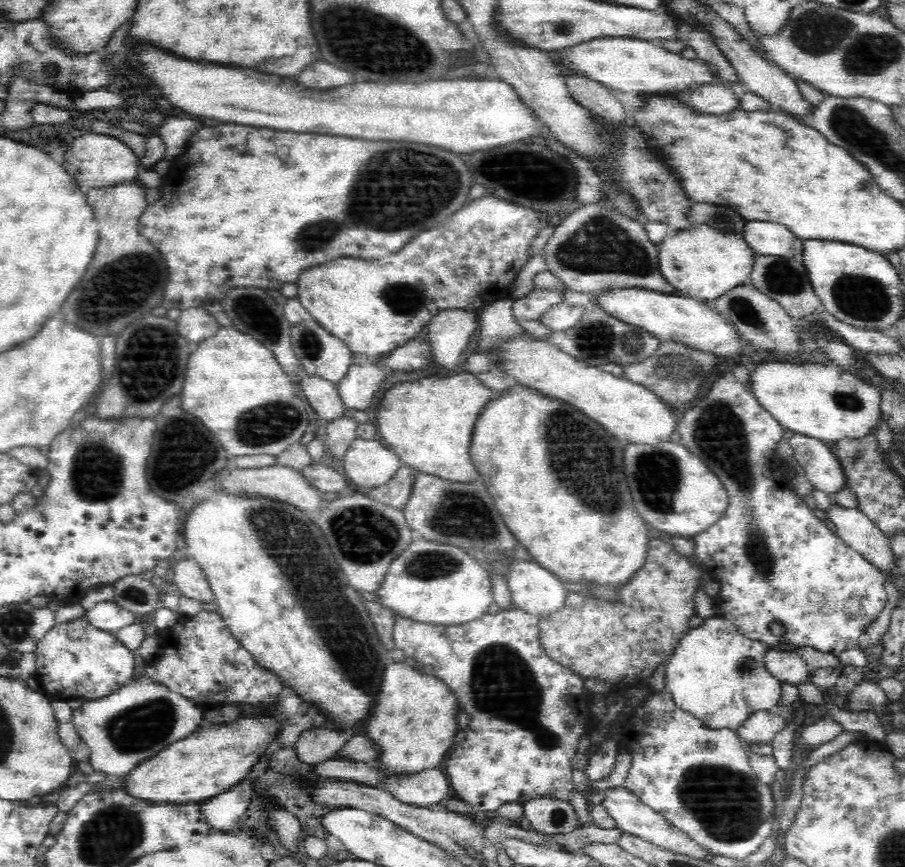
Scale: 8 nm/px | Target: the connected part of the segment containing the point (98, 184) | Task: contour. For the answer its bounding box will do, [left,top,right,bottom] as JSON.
[59,132,138,192]

